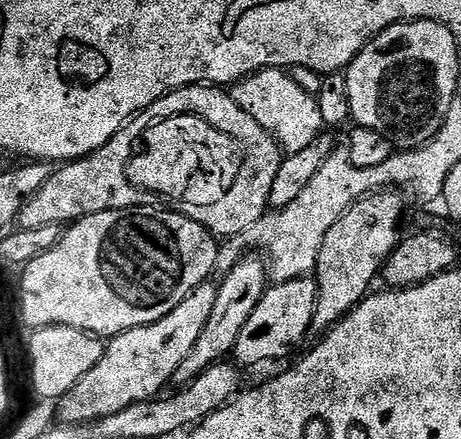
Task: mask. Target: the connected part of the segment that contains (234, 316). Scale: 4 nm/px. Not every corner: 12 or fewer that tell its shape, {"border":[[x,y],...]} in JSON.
{"border":[[245,254],[223,273],[194,350],[172,376],[183,386],[236,350],[270,287]]}

